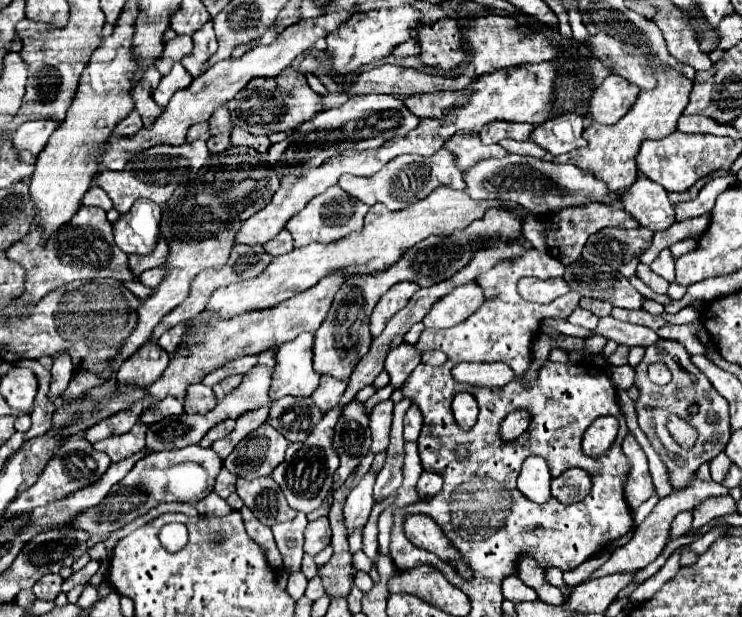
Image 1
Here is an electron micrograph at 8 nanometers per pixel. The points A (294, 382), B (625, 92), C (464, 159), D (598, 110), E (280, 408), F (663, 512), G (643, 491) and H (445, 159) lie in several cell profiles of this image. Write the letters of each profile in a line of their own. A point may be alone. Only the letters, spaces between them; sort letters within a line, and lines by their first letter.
A
B D
C
E
F
G
H

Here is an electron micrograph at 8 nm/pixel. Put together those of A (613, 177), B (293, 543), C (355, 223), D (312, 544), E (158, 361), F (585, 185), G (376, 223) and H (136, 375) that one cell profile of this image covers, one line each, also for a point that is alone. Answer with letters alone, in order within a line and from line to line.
A
B
C
D
E H
F
G

